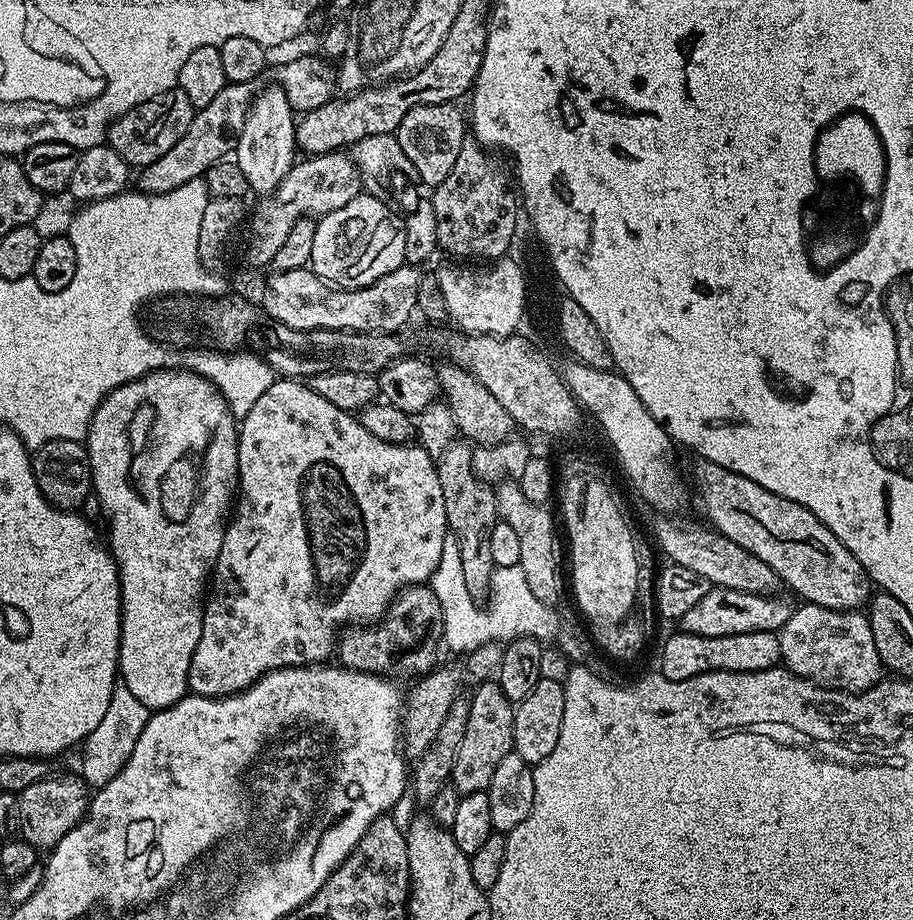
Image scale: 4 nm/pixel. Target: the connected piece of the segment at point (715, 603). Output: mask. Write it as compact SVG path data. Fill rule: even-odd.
M709 587L706 598L702 598L691 610L686 610L678 622L681 632L698 634L702 638L722 638L730 634L754 634L755 632L779 633L794 611L788 600L776 600L772 596L746 594L742 590Z

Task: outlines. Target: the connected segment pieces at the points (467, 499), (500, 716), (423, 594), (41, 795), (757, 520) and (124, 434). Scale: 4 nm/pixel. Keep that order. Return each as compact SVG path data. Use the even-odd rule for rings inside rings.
M458 438L436 460L436 473L438 483L442 485L442 498L446 502L446 522L450 535L456 539L456 553L462 566L462 579L466 581L466 590L471 594L472 599L480 602L488 595L488 588L492 585L492 573L496 571L494 554L490 552L490 538L494 534L494 526L498 523L498 513L496 511L496 493L483 480L474 474L472 469L472 449L471 443Z
M481 682L475 685L468 705L470 718L466 718L466 735L462 737L462 746L458 746L458 758L454 761L452 783L461 796L483 792L490 786L490 778L494 778L494 770L498 770L498 762L513 752L512 735L514 734L515 707L511 700L502 694L499 682Z
M427 583L411 584L396 595L383 618L371 626L353 627L339 637L339 663L356 672L374 672L377 676L392 678L396 672L396 656L400 656L401 674L419 678L437 667L436 651L441 651L443 638L442 606L438 606L434 590Z
M49 774L44 779L26 786L18 793L18 836L37 850L51 850L62 842L62 838L88 814L90 788L79 775L55 776Z
M699 458L693 461L692 484L701 510L708 515L707 523L730 542L738 542L742 550L762 558L778 574L785 589L793 588L801 601L839 612L854 612L867 605L874 585L866 570L810 510L790 502L790 498L770 494L758 482L750 482L750 478L742 478L742 474L734 474L714 462Z
M166 368L159 372L151 372L134 382L126 382L118 386L104 397L98 410L92 415L88 427L86 441L88 461L92 471L92 492L100 499L100 508L108 515L108 540L110 551L116 559L116 572L120 576L120 667L119 679L130 688L138 701L150 710L169 708L178 703L182 697L189 695L188 675L190 674L190 658L194 658L194 650L198 646L198 638L202 638L202 622L206 589L210 584L212 569L222 550L224 535L234 512L234 501L238 496L240 475L238 474L238 428L224 396L212 383L202 378L197 372Z

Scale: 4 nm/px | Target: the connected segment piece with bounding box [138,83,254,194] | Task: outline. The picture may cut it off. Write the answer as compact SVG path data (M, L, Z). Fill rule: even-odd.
M225 84L222 90L210 101L210 106L199 109L190 122L190 130L178 142L174 142L171 150L166 150L158 162L150 162L150 166L139 169L139 191L150 194L166 194L170 190L178 190L178 186L186 186L186 182L198 180L218 161L231 157L236 150L236 143L242 134L242 126L246 126L248 107L252 105L254 88L252 84Z

